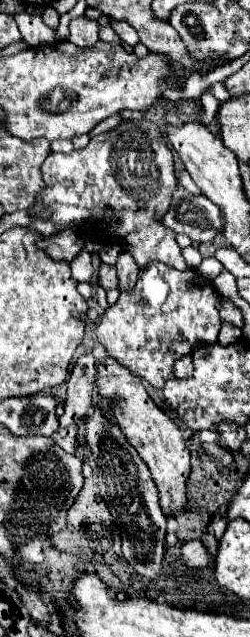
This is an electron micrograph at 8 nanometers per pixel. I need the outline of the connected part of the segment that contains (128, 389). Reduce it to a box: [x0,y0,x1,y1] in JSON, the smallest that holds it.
[97,357,191,515]

